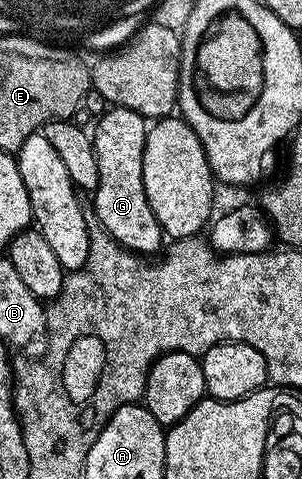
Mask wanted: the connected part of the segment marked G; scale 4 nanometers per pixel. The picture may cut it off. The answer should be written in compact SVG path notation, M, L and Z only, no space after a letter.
M110 106L105 114L96 120L96 123L97 128L91 131L93 151L97 154L97 196L93 199L93 207L97 210L96 222L104 227L109 236L116 243L121 244L126 251L140 253L145 257L152 256L149 255L152 251L162 250L163 232L155 213L151 213L151 205L143 189L143 149L145 148L147 120L126 107Z

